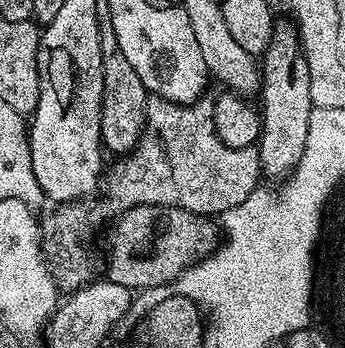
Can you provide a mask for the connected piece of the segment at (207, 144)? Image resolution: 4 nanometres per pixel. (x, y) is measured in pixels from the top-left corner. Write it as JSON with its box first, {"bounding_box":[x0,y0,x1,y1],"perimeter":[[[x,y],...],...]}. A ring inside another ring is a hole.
{"bounding_box":[41,96,263,291],"perimeter":[[[148,96],[143,138],[130,155],[120,156],[116,160],[119,162],[106,170],[106,180],[111,180],[107,185],[107,198],[104,201],[69,201],[55,207],[47,221],[45,217],[41,225],[41,244],[62,288],[64,285],[67,291],[74,291],[96,276],[87,248],[103,221],[110,217],[110,221],[118,218],[135,205],[171,206],[221,215],[237,207],[237,203],[245,203],[245,199],[260,188],[263,168],[258,148],[255,145],[225,147],[213,123],[214,106],[211,99],[180,103],[167,97]]]}

